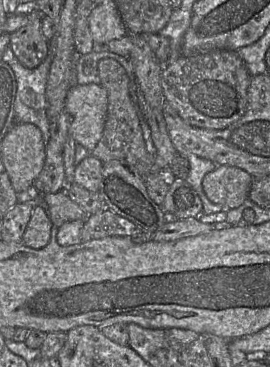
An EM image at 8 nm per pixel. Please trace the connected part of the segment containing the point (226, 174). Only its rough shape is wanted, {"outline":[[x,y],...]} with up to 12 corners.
{"outline":[[217,165],[202,180],[206,197],[225,210],[248,200],[253,176]]}

